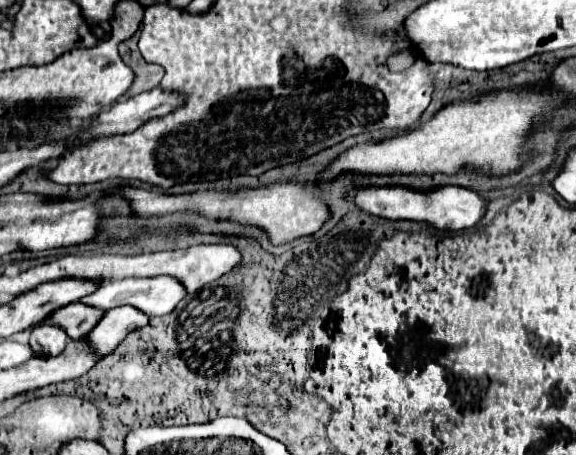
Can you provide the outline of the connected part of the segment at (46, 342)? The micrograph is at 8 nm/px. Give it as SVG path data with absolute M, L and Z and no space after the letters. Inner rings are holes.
M37 325L31 329L31 339L29 339L31 349L35 349L35 355L41 357L55 357L61 355L65 345L67 345L67 335L53 325Z

